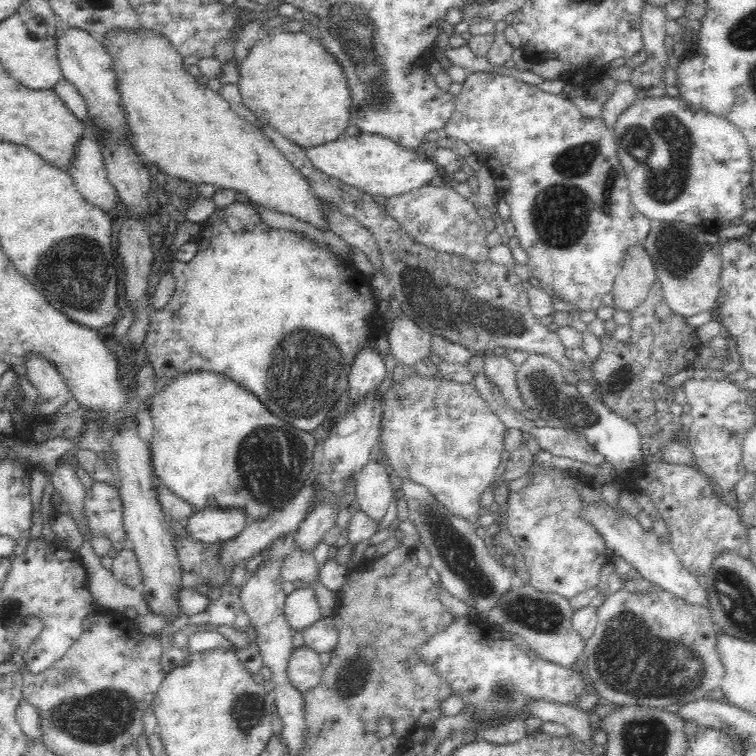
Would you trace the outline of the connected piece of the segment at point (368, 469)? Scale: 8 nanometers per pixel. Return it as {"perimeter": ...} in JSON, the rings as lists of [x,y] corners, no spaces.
{"perimeter":[[[369,459],[354,477],[356,478],[356,502],[360,511],[374,522],[380,522],[386,516],[396,485],[391,481],[388,469]]]}

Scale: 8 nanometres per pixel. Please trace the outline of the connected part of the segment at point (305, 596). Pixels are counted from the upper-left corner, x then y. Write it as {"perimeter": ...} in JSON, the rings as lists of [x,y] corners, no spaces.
{"perimeter":[[[308,586],[296,588],[284,600],[284,617],[293,631],[304,631],[308,626],[314,625],[322,614],[322,607],[318,603],[316,593]]]}

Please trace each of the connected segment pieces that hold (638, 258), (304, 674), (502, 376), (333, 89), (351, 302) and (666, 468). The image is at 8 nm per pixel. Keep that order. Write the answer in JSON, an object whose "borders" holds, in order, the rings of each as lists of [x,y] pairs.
{"borders":[[[[643,241],[630,244],[624,250],[620,268],[612,288],[615,296],[614,308],[634,310],[644,302],[652,284],[658,279],[655,264]]],[[[305,645],[295,647],[287,667],[290,682],[302,694],[316,686],[325,672],[319,653]]],[[[491,353],[484,356],[484,371],[500,385],[500,390],[507,403],[516,410],[523,412],[528,406],[522,398],[518,387],[517,368],[505,354]]],[[[279,30],[260,36],[242,60],[238,87],[243,104],[266,127],[304,149],[316,147],[339,139],[350,121],[351,95],[344,74],[336,59],[304,30],[286,32]]],[[[246,200],[234,203],[229,207],[217,208],[207,221],[200,224],[200,232],[193,240],[198,249],[196,256],[188,262],[174,261],[174,264],[170,267],[177,279],[171,299],[163,309],[152,308],[148,312],[149,320],[143,349],[149,353],[149,361],[154,367],[159,381],[170,382],[179,376],[200,371],[224,374],[230,380],[234,380],[236,384],[240,384],[244,390],[248,390],[256,398],[260,398],[272,414],[276,412],[274,416],[280,416],[282,420],[286,420],[292,426],[294,426],[294,418],[296,418],[298,430],[312,432],[314,428],[320,426],[322,418],[332,410],[332,406],[338,402],[338,398],[346,390],[350,362],[353,361],[356,352],[359,350],[358,346],[364,340],[376,336],[376,329],[367,322],[372,318],[378,318],[373,313],[376,300],[372,298],[372,293],[368,289],[367,276],[362,271],[358,271],[347,260],[336,259],[334,253],[322,247],[315,238],[305,232],[266,226],[260,221],[251,203]]],[[[663,457],[644,458],[632,469],[616,470],[611,483],[615,488],[621,490],[620,493],[628,492],[633,496],[634,494],[646,494],[650,498],[668,528],[668,546],[678,556],[680,563],[688,573],[696,576],[708,573],[714,563],[718,562],[719,558],[727,552],[738,554],[742,557],[750,557],[751,548],[748,542],[747,530],[739,509],[734,509],[726,502],[722,502],[718,497],[720,489],[694,462],[680,464],[668,462]]]]}

